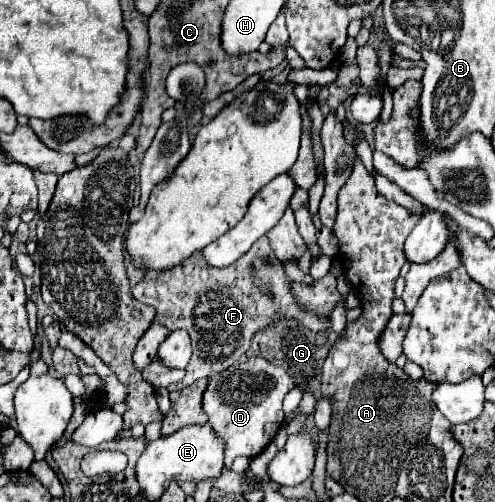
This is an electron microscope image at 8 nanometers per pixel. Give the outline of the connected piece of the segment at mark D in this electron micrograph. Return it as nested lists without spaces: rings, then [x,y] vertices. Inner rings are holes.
[[[250,357],[246,363],[210,377],[204,391],[204,413],[212,431],[224,441],[224,467],[230,467],[236,457],[256,457],[264,451],[284,423],[282,401],[292,389],[292,377],[264,357]]]

